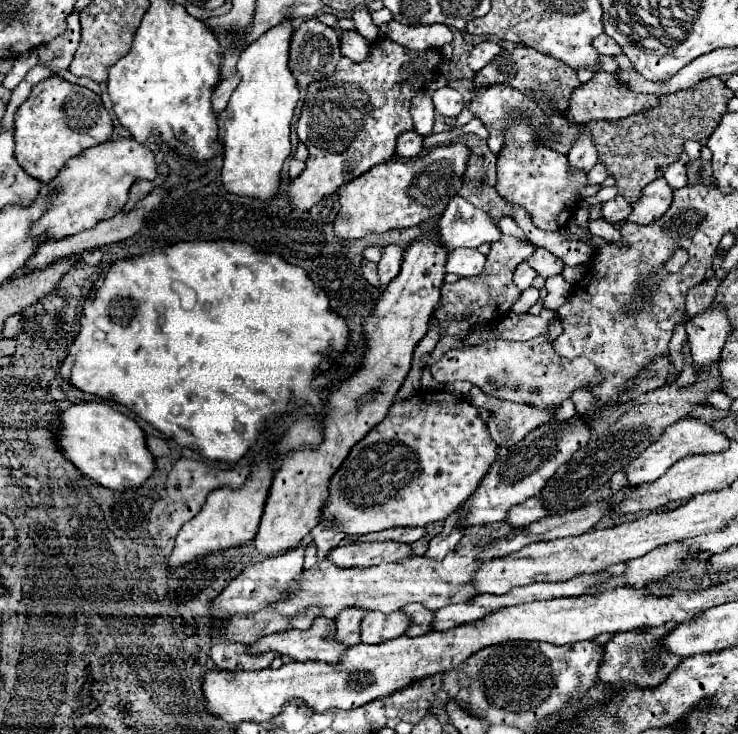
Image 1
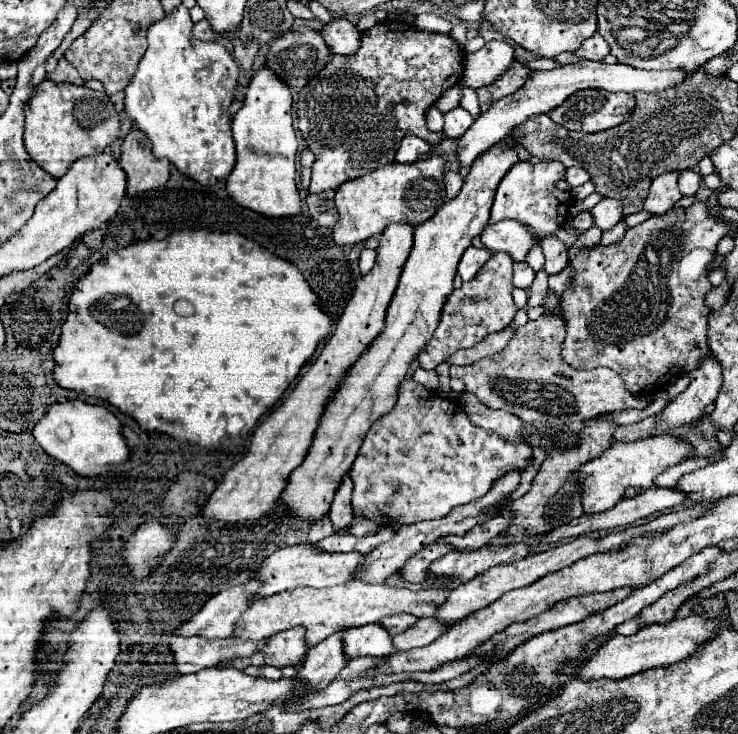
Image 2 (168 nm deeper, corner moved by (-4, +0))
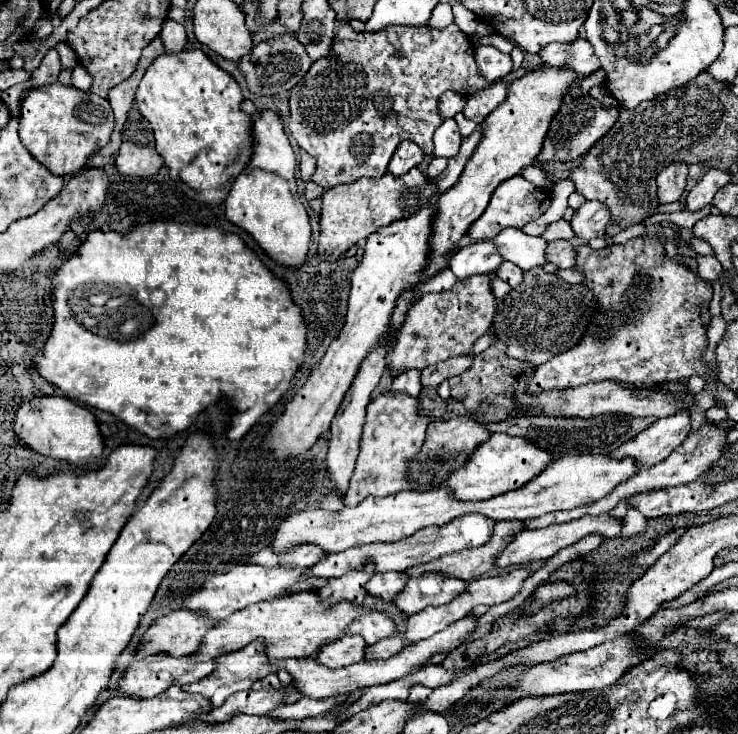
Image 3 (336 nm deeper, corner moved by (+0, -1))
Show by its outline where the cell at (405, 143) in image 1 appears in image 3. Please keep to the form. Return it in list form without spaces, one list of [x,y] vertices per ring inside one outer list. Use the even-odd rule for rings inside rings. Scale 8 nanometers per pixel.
[[[404,141],[394,151],[394,155],[390,159],[390,165],[388,165],[388,171],[392,175],[404,175],[412,167],[418,167],[422,163],[422,159],[424,159],[422,149],[416,143],[412,143],[412,141]]]

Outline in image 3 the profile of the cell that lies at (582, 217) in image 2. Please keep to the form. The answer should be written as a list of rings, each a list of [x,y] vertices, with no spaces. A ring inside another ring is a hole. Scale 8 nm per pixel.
[[[558,219],[554,223],[548,225],[548,229],[542,233],[542,237],[546,241],[554,241],[554,239],[572,239],[572,231],[570,231],[570,223],[564,219]]]

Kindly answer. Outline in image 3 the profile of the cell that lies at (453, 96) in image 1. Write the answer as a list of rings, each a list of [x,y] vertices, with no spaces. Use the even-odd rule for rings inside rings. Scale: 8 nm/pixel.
[[[444,119],[444,123],[434,133],[434,155],[438,157],[454,157],[458,155],[462,137],[458,133],[458,125],[454,119]]]

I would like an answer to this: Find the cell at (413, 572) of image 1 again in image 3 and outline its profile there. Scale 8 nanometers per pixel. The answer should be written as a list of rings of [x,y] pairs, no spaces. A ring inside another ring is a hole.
[[[300,593],[300,595],[286,595],[280,599],[270,599],[264,603],[248,605],[236,613],[232,613],[228,619],[218,621],[208,635],[202,637],[202,643],[196,651],[196,657],[200,661],[210,661],[220,655],[226,655],[230,651],[238,651],[240,647],[246,647],[254,639],[262,639],[264,651],[270,659],[290,659],[290,657],[310,657],[314,651],[318,651],[324,643],[336,641],[344,629],[360,615],[368,613],[370,609],[352,605],[352,603],[338,603],[334,607],[328,607],[316,593]]]

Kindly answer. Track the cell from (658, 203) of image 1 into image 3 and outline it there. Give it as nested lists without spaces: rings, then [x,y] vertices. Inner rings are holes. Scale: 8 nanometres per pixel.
[[[678,161],[678,163],[664,167],[658,175],[658,199],[662,203],[678,201],[684,193],[686,177],[688,177],[688,165],[686,163]]]

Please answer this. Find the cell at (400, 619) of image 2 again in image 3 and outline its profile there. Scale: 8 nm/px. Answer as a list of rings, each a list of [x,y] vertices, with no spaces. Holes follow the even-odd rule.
[[[368,613],[368,615],[362,615],[358,617],[358,621],[354,621],[346,633],[358,633],[358,635],[364,635],[364,641],[368,645],[392,635],[396,629],[394,629],[394,621],[386,615],[386,613]]]

